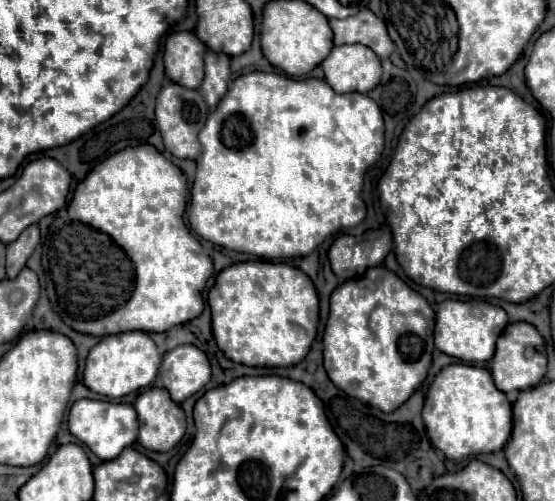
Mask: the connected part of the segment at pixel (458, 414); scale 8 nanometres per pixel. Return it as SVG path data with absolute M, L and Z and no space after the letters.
M455 363L441 369L431 383L423 407L423 421L435 449L451 461L465 461L503 449L511 435L511 403L505 393L495 387L487 369Z

